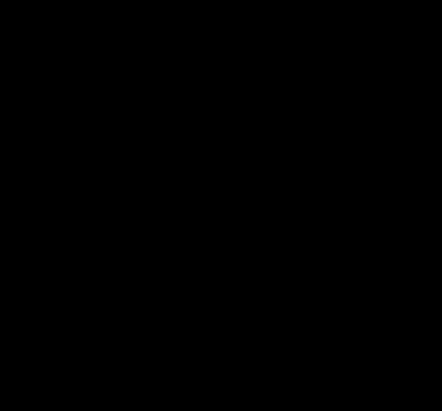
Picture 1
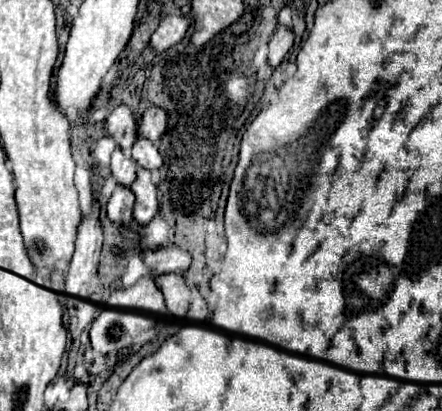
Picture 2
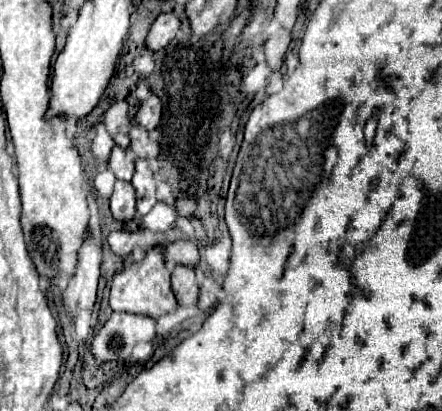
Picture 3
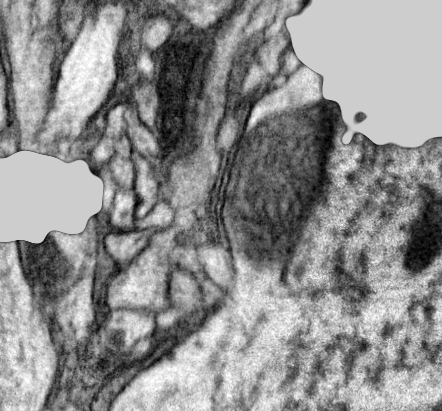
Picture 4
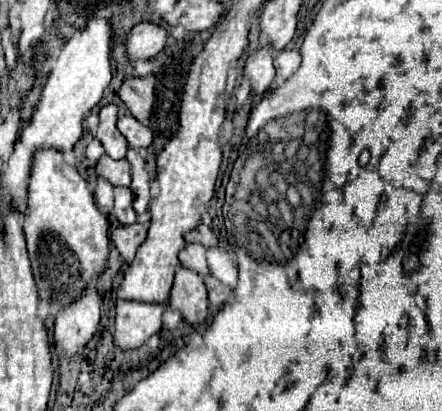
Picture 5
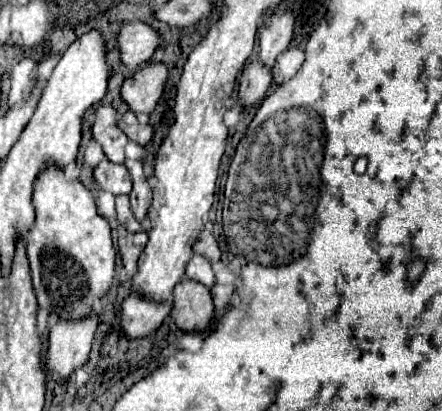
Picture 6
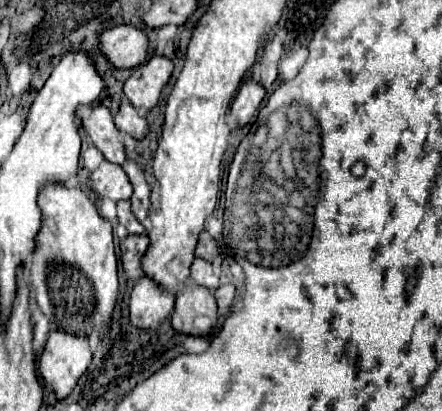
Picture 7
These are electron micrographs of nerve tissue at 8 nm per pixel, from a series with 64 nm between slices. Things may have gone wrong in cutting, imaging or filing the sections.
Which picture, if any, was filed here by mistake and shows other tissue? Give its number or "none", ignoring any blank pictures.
none

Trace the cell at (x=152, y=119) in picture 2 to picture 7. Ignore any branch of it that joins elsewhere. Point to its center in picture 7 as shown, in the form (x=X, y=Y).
(x=143, y=87)

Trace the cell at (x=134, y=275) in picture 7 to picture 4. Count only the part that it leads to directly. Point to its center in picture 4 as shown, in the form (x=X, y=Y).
(x=122, y=247)

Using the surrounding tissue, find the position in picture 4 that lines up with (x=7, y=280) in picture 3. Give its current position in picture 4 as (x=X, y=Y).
(x=2, y=285)

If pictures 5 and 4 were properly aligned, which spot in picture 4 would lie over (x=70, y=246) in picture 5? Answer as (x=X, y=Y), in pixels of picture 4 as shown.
(x=64, y=254)

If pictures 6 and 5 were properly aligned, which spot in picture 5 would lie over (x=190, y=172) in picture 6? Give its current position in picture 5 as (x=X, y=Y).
(x=191, y=169)

